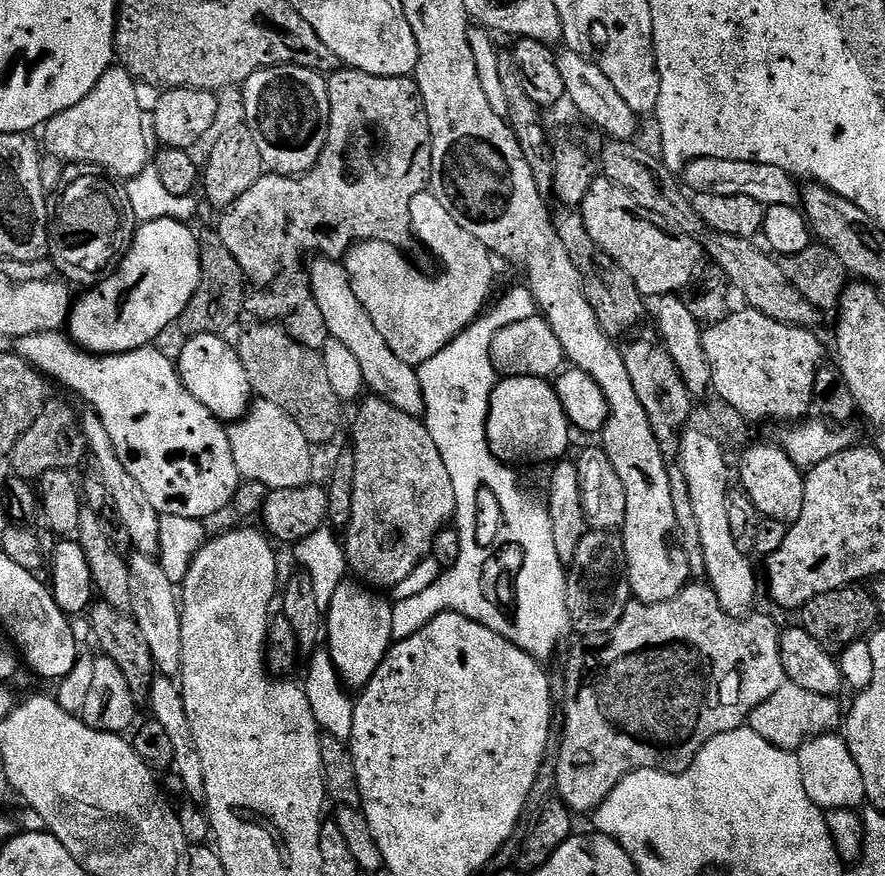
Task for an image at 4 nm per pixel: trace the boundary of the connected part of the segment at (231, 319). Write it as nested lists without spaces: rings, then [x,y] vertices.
[[[219,231],[200,232],[200,281],[198,290],[190,298],[186,310],[180,315],[178,328],[188,336],[202,334],[228,334],[228,331],[240,320],[240,315],[246,312],[246,281],[242,266],[226,250],[226,242],[222,242]]]

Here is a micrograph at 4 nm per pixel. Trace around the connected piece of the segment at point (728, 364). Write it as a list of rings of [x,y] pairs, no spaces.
[[[747,306],[741,309],[741,312],[729,311],[725,320],[703,329],[715,395],[738,410],[749,422],[803,421],[813,411],[816,372],[825,363],[824,348],[815,336],[817,333],[774,322],[774,318],[766,318],[766,314],[758,314]]]

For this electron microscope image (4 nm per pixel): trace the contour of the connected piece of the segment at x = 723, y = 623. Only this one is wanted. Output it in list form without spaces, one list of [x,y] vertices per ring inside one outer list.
[[[689,582],[680,593],[674,598],[670,598],[666,602],[658,602],[657,604],[643,604],[640,600],[633,599],[626,606],[626,610],[622,614],[622,618],[618,622],[618,626],[614,626],[614,630],[610,630],[601,636],[586,636],[572,648],[572,653],[568,656],[568,673],[564,676],[564,704],[568,707],[568,733],[564,736],[564,741],[560,744],[560,761],[556,764],[556,792],[555,795],[562,801],[566,807],[570,809],[573,814],[580,814],[580,812],[588,812],[588,814],[595,813],[597,808],[602,806],[602,802],[610,794],[610,790],[614,790],[614,786],[618,786],[618,782],[623,776],[629,776],[632,772],[637,772],[643,768],[653,768],[659,772],[671,772],[673,774],[684,772],[694,762],[694,758],[702,750],[702,746],[706,746],[706,742],[710,742],[710,738],[718,738],[718,734],[726,734],[735,728],[743,728],[749,723],[752,711],[758,706],[762,706],[762,702],[766,702],[766,698],[770,698],[770,694],[774,694],[774,690],[778,690],[786,683],[784,674],[784,667],[782,666],[782,654],[780,653],[780,633],[782,631],[781,625],[776,625],[774,621],[768,616],[752,616],[753,614],[745,615],[741,618],[739,615],[727,612],[722,606],[722,602],[718,600],[718,594],[712,589],[712,585],[707,582]]]

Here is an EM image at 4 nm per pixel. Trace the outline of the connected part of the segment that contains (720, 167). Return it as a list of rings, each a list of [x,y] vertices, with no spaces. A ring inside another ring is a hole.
[[[724,158],[694,159],[685,165],[682,180],[685,187],[694,194],[754,198],[764,207],[797,205],[800,200],[800,188],[795,177],[792,177],[788,171],[782,170],[780,166],[767,165],[766,163],[742,162],[741,159]]]

